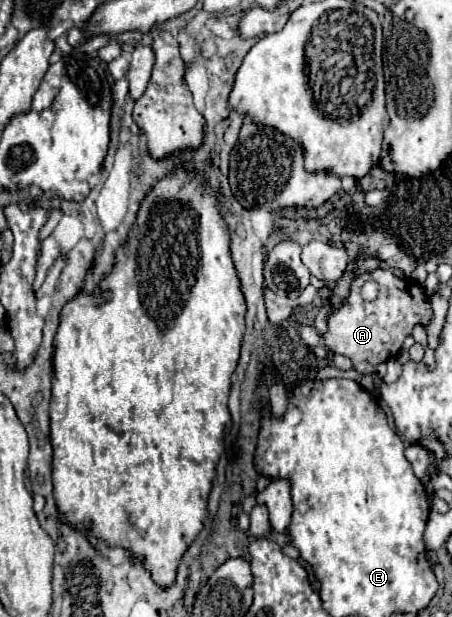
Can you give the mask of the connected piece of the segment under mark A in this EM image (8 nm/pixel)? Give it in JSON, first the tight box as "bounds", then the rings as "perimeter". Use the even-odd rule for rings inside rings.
{"bounds":[324,269,434,375],"perimeter":[[[376,269],[370,273],[370,279],[376,279],[376,283],[380,285],[380,295],[374,301],[364,301],[360,289],[366,279],[368,275],[356,277],[350,295],[344,299],[342,307],[328,317],[328,333],[324,335],[324,343],[334,353],[348,357],[358,373],[372,375],[378,363],[394,359],[400,353],[404,339],[412,335],[416,323],[428,327],[428,323],[434,319],[434,311],[428,301],[428,295],[420,285],[398,279],[386,269]]]}

